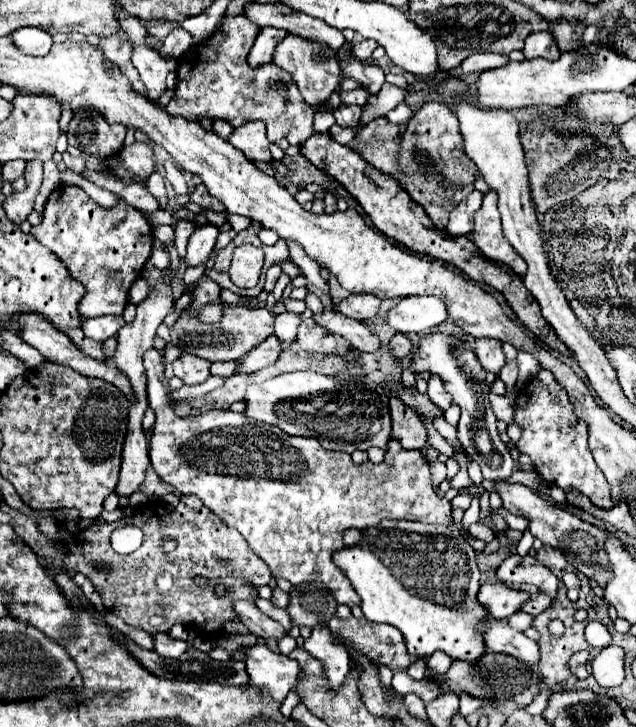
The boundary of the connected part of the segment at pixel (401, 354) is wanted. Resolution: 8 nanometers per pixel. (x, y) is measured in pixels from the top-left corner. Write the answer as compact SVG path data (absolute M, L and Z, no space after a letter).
M395 334L393 338L391 338L391 342L389 342L389 348L393 350L391 354L395 356L395 358L405 358L405 356L409 356L411 354L411 340L407 338L407 336L401 336L401 334Z

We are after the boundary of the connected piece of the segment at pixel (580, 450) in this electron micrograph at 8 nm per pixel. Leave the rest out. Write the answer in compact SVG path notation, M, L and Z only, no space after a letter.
M541 370L529 384L525 390L519 392L517 400L515 400L515 416L513 416L513 422L521 428L521 440L517 442L517 448L519 452L525 452L533 464L535 464L535 470L543 476L545 482L549 484L555 484L559 488L579 488L595 506L599 508L611 508L613 502L611 502L611 494L609 494L609 484L607 480L603 478L603 472L599 472L593 456L591 456L591 450L587 448L587 428L583 424L575 424L575 416L571 416L571 404L569 404L569 396L567 392L563 392L563 388L557 384L557 380L551 376L551 372L547 370Z

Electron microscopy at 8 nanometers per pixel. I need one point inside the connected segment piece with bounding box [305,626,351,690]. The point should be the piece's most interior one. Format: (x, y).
(336, 662)

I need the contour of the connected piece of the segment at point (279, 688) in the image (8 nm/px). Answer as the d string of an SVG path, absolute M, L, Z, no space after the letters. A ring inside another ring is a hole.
M265 644L243 648L245 664L249 674L249 686L257 688L263 696L281 702L295 686L299 664L289 656L271 652Z

